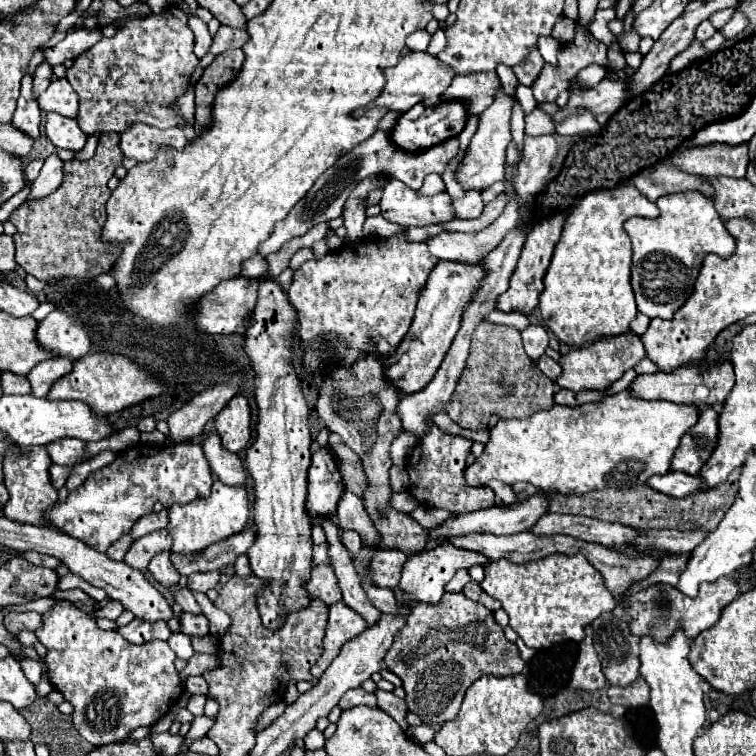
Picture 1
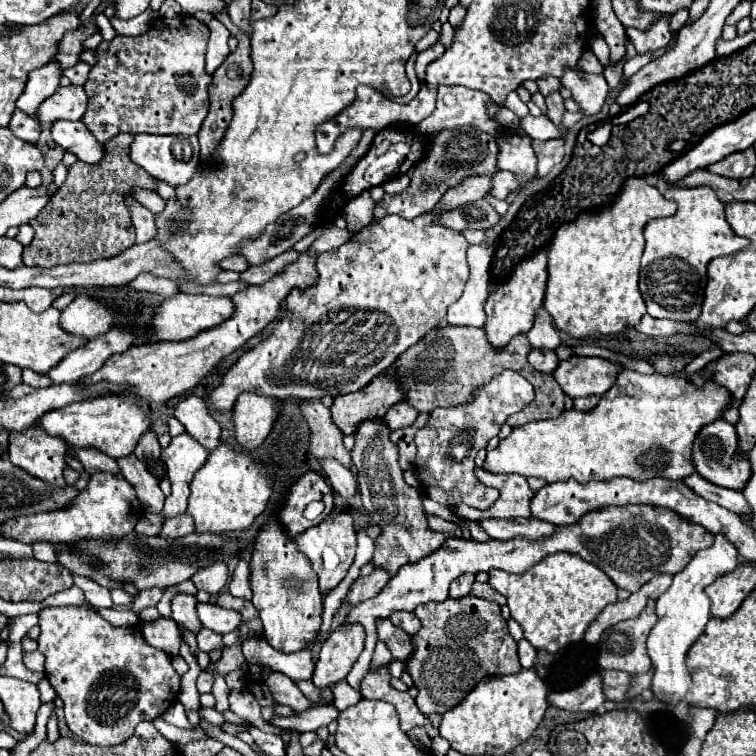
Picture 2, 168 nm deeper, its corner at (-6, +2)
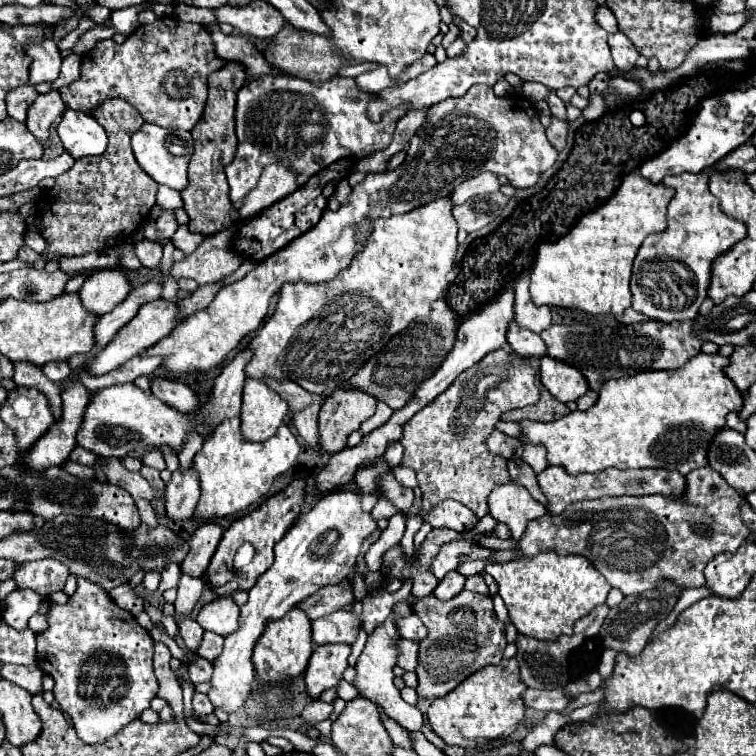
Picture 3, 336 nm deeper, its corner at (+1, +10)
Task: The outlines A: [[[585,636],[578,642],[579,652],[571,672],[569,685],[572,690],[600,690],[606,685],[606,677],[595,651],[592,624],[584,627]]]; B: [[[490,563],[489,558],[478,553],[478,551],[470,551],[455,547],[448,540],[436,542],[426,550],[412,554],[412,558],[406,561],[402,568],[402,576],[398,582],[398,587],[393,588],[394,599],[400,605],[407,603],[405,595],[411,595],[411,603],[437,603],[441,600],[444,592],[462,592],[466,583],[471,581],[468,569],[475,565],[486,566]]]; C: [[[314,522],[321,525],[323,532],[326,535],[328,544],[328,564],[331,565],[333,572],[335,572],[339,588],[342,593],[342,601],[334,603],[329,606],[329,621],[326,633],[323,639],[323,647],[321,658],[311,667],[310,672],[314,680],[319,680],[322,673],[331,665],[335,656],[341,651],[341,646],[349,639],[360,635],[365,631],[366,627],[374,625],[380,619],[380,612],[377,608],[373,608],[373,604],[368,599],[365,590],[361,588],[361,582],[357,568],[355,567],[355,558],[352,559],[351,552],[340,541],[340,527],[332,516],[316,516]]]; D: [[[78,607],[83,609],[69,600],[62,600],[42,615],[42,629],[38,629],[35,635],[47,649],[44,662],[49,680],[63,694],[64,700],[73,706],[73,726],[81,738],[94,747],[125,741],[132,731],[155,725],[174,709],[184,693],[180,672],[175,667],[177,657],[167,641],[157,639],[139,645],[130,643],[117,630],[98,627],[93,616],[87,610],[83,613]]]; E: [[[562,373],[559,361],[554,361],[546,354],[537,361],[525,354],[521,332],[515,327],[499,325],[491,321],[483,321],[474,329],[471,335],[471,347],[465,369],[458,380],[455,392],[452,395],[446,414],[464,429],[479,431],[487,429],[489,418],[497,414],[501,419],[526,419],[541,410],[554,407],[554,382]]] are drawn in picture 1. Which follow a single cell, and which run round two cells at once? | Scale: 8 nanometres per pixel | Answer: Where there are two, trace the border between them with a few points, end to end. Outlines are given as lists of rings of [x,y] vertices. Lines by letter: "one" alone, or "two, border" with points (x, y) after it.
A: one
B: two, border (467, 570), (459, 569), (444, 585), (444, 591)
C: two, border (341, 602), (350, 606), (365, 621), (367, 626)
D: one
E: two, border (536, 361), (535, 365), (554, 381)

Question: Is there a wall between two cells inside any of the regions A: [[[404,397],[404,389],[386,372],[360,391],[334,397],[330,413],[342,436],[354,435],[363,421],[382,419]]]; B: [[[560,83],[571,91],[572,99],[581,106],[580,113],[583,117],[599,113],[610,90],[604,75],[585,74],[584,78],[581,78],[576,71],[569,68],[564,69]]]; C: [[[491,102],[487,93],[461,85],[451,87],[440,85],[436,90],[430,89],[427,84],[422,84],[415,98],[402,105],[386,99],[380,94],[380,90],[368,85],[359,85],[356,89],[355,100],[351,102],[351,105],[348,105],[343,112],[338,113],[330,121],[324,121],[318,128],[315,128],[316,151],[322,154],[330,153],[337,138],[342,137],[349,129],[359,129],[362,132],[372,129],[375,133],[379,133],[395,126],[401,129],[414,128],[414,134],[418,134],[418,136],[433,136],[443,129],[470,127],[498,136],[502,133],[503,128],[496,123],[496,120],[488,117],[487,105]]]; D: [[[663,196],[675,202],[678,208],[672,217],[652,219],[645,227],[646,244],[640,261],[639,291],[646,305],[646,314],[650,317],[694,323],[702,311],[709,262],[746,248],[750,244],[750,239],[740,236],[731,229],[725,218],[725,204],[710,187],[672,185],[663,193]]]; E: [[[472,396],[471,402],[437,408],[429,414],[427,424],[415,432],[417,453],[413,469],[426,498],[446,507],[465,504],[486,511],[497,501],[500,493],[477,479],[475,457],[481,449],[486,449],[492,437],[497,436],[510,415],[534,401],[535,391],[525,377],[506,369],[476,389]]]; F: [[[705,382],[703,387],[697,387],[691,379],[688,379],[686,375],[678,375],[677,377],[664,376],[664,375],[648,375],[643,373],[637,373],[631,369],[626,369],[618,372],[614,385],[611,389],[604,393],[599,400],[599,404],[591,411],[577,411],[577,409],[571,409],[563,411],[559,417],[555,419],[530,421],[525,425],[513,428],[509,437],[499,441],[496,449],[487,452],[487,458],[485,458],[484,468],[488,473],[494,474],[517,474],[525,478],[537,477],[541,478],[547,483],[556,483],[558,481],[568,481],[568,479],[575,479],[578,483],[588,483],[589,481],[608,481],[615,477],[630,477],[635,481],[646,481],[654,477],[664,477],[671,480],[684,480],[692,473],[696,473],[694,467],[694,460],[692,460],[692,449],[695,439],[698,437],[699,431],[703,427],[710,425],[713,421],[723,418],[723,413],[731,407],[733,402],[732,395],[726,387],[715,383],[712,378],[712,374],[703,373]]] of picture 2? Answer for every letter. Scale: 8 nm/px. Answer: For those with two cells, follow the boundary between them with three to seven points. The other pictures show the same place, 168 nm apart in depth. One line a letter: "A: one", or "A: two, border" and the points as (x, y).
A: one
B: one
C: two, border (437, 90), (434, 109), (413, 127)
D: one
E: one
F: one

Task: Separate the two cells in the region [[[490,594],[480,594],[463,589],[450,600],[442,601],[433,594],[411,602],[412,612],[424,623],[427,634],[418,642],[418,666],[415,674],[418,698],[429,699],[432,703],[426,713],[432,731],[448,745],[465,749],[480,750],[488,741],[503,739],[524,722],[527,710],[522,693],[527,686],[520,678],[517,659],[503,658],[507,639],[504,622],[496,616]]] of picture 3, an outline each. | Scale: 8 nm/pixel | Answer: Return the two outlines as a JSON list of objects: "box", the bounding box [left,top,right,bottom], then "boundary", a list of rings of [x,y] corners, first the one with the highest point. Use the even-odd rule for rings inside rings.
[{"box":[411,589,507,699],"boundary":[[[463,589],[450,600],[442,601],[433,594],[411,602],[412,612],[424,623],[427,634],[418,642],[418,666],[415,674],[418,698],[438,699],[454,689],[476,671],[501,663],[507,639],[504,622],[496,616],[490,594]]]},{"box":[426,658,527,750],"boundary":[[[503,658],[501,663],[486,666],[465,679],[454,692],[433,699],[426,713],[432,731],[448,745],[480,750],[488,741],[503,739],[524,722],[527,710],[522,693],[527,689],[520,678],[517,659]]]}]

